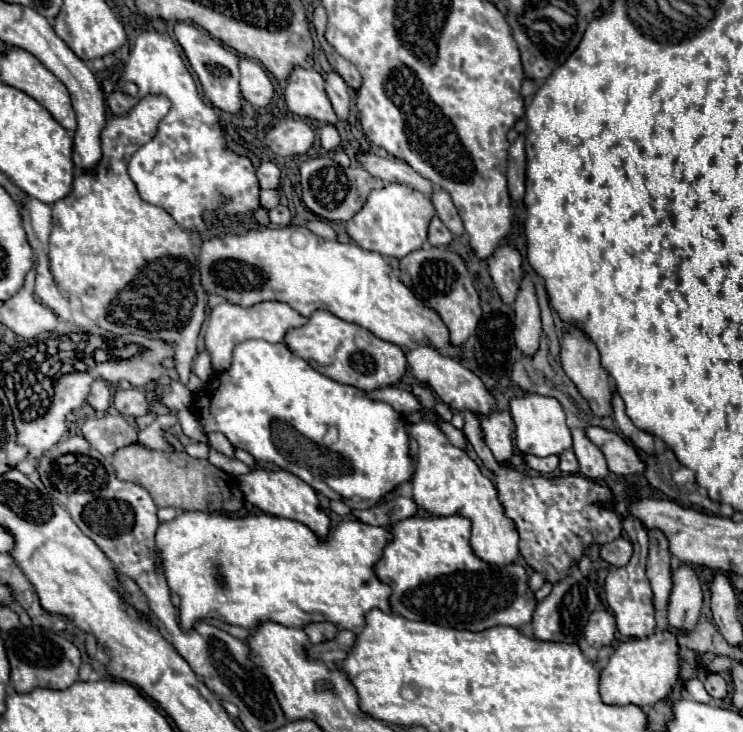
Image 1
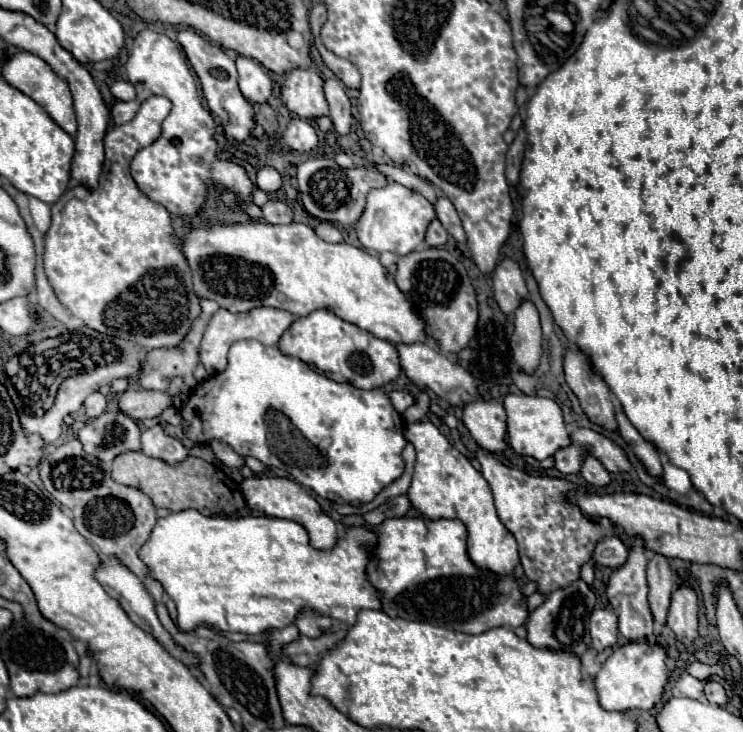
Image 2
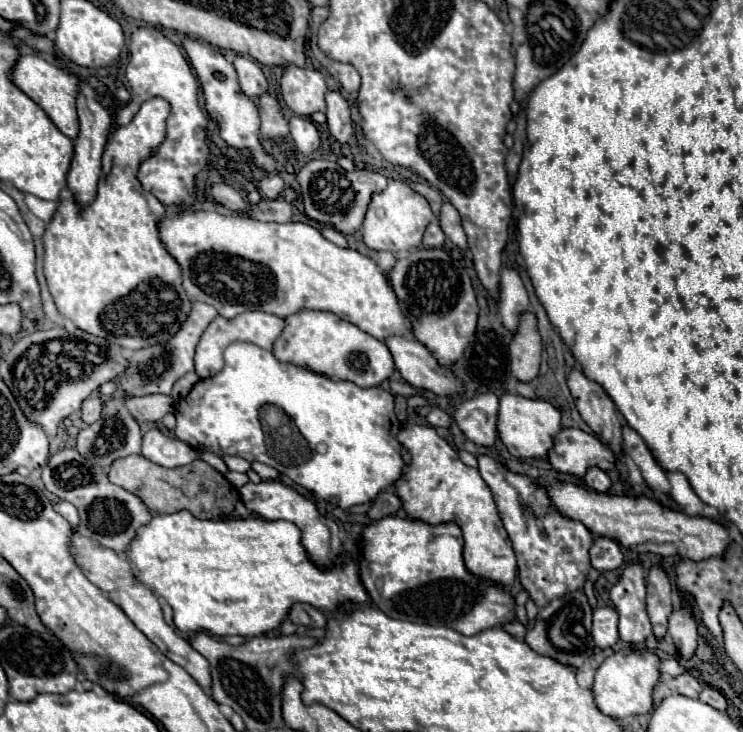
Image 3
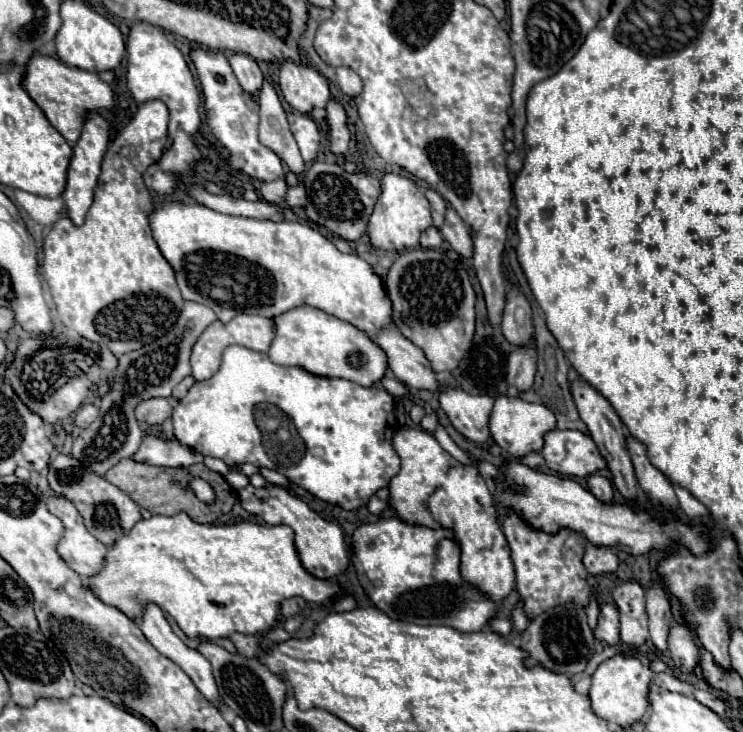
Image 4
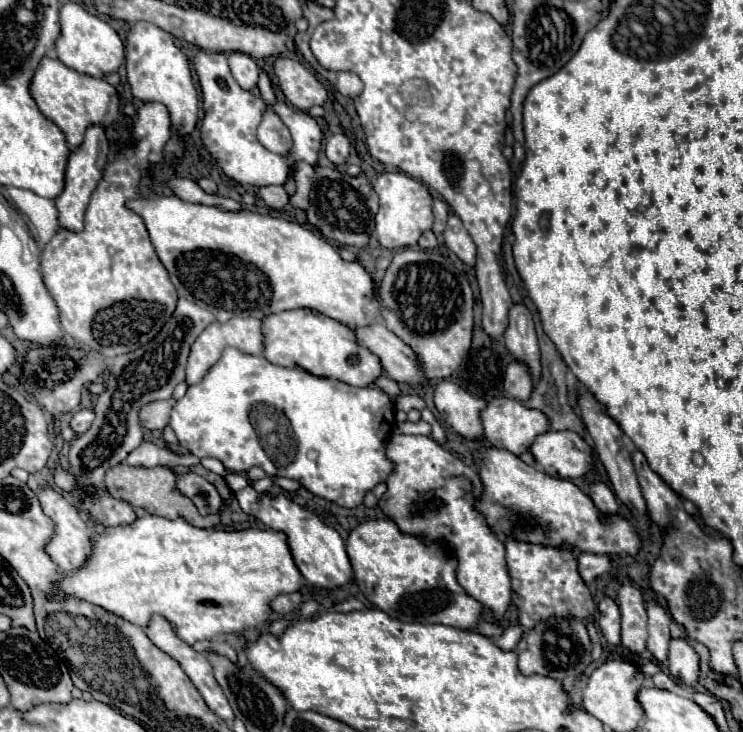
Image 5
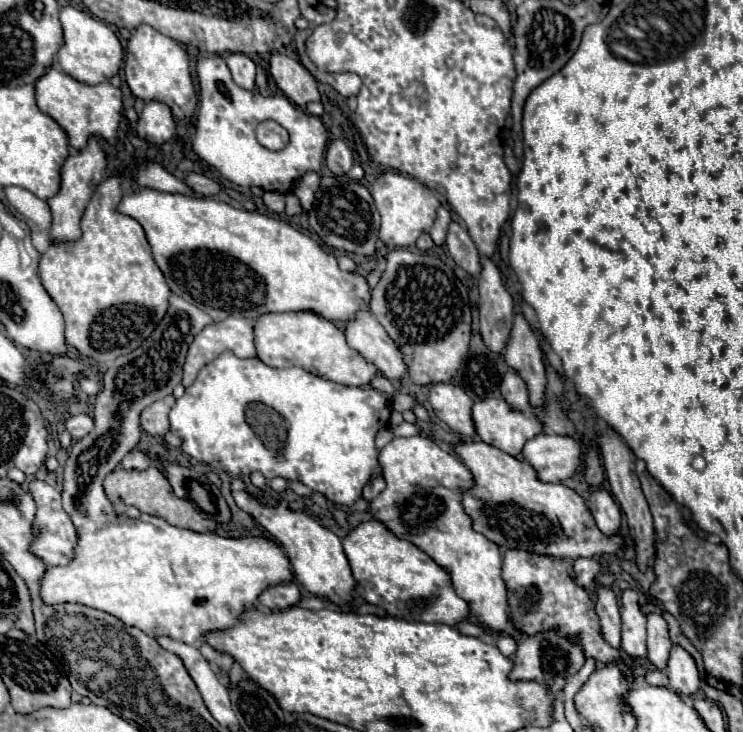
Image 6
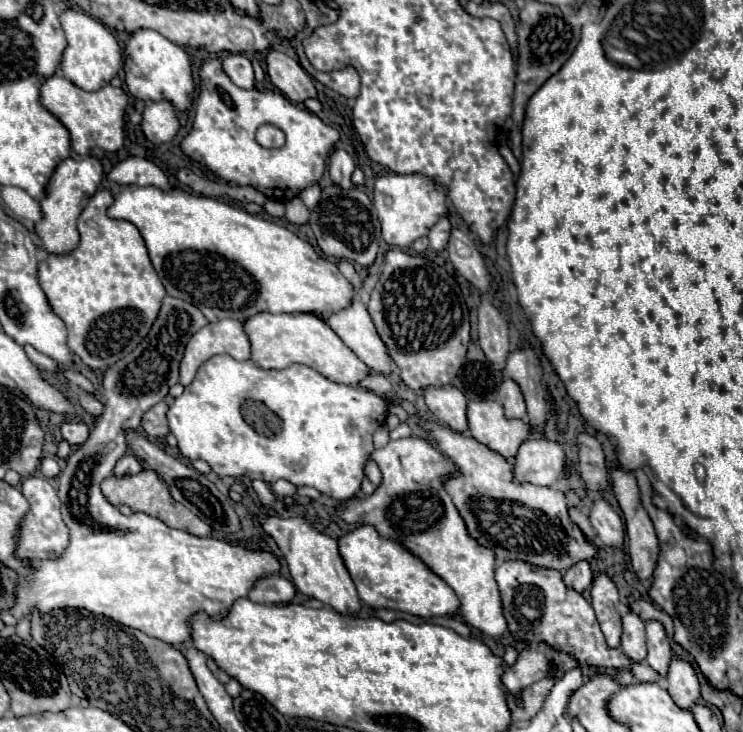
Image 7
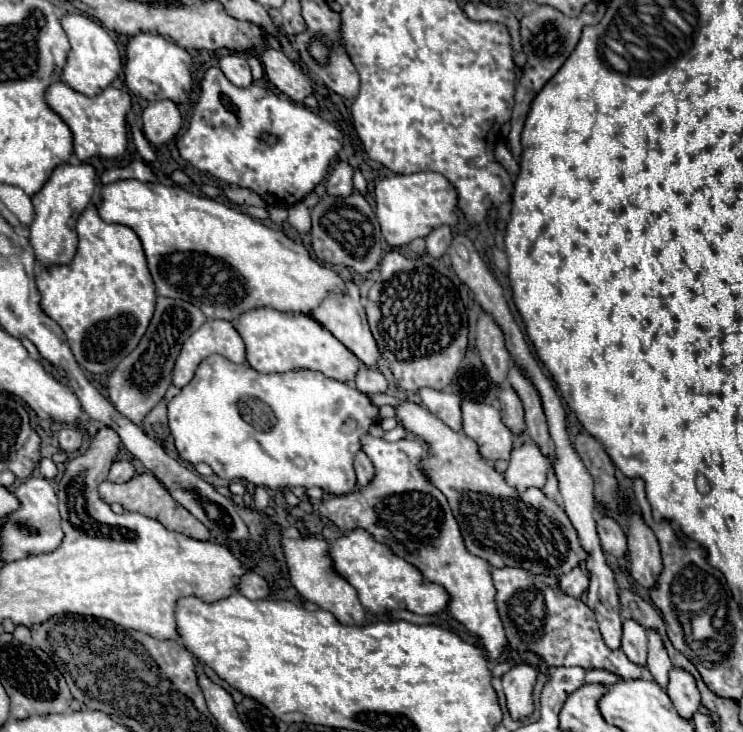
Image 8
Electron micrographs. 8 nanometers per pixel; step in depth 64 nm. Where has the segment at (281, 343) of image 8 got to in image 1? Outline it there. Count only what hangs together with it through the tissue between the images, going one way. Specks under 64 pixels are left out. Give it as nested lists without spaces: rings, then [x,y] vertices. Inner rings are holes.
[[[316,310],[310,316],[308,324],[288,330],[284,340],[286,340],[288,348],[292,348],[292,352],[296,352],[296,356],[304,358],[320,374],[324,374],[340,384],[360,388],[364,392],[398,384],[408,368],[406,352],[400,346],[380,340],[366,328],[362,328],[358,324],[348,324],[326,310]]]

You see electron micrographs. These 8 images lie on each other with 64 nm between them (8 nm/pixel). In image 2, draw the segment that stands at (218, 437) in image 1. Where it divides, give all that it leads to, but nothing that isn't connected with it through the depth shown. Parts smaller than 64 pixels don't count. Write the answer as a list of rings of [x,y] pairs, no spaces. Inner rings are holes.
[[[212,440],[208,446],[214,450],[214,454],[216,454],[226,466],[230,466],[230,468],[240,468],[240,466],[244,466],[244,460],[242,460],[226,442],[222,442],[222,440]]]

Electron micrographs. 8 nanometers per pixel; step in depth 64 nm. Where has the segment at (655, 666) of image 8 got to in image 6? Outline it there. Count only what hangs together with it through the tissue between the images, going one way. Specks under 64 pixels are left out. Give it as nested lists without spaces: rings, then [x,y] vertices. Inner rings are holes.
[[[648,614],[648,660],[658,670],[666,668],[672,642],[668,636],[668,624],[662,614]]]

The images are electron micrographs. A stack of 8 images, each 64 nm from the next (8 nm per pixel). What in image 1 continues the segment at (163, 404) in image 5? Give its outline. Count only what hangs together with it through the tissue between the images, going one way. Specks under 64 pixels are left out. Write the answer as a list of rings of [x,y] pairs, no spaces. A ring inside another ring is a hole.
[[[128,388],[116,390],[114,394],[114,408],[124,416],[144,416],[148,412],[148,402],[144,398],[144,390]]]

